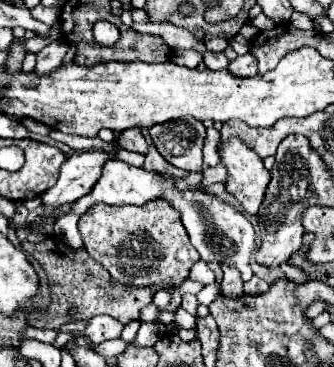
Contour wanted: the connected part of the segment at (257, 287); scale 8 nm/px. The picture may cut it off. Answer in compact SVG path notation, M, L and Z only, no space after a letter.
M250 278L248 282L244 282L244 294L250 294L250 296L258 296L258 294L264 294L268 290L268 282L264 282L262 278Z

